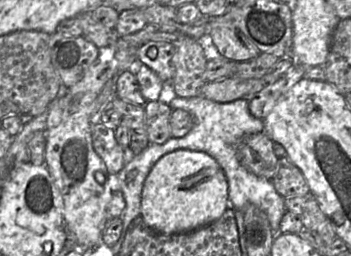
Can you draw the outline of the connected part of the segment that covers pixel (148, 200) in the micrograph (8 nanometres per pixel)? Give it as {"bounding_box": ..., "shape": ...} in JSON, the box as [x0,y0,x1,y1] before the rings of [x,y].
{"bounding_box":[141,149,229,233],"shape":[[[178,149],[162,156],[150,170],[141,194],[141,217],[157,233],[192,232],[218,220],[229,207],[228,182],[218,162],[205,152]]]}

